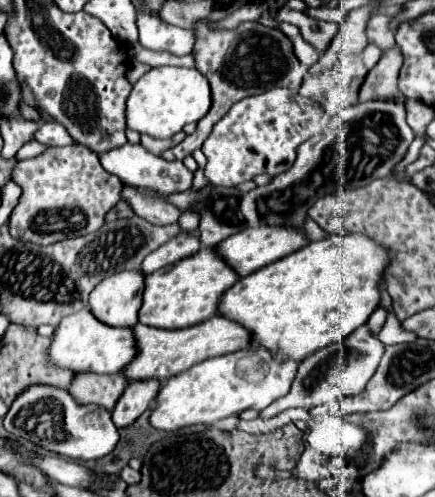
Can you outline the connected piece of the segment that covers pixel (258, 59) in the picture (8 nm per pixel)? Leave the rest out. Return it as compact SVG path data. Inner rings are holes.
M196 22L194 28L198 30L194 46L196 68L210 82L212 110L208 110L208 114L198 122L194 134L186 136L178 146L162 154L162 158L166 160L184 160L188 154L200 148L202 142L208 138L212 126L228 112L232 102L238 102L246 96L262 94L264 90L272 90L276 86L300 88L302 78L306 74L306 66L296 58L292 42L278 28L266 28L258 22L244 22L236 30L218 30L218 32L212 32L208 28L208 22Z

